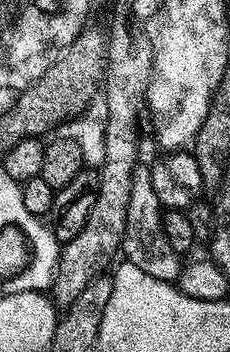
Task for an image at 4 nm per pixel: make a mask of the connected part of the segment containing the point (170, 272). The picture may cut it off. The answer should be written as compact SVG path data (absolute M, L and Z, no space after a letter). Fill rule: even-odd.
M140 165L132 174L132 192L130 206L126 208L126 229L120 250L127 262L138 265L142 273L150 273L150 277L158 277L162 281L172 283L179 280L182 266L182 255L175 251L163 232L162 208L158 201L158 193L154 193L150 181L151 166Z

